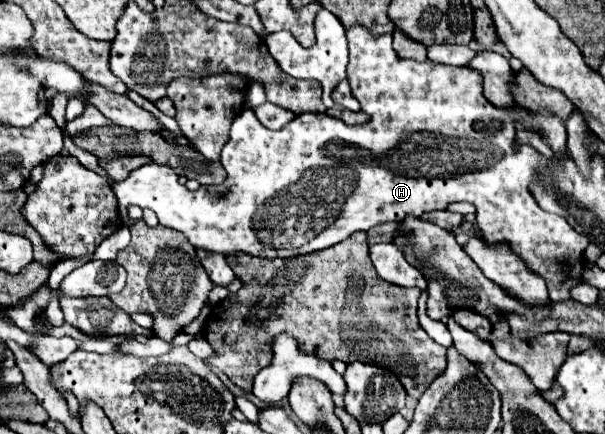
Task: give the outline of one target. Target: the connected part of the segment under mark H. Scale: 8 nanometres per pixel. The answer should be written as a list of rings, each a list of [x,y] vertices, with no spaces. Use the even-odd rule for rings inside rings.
[[[356,27],[354,31],[346,31],[346,37],[348,37],[348,45],[350,45],[350,63],[348,63],[348,79],[350,79],[350,87],[352,87],[352,93],[354,97],[360,101],[360,107],[364,109],[364,113],[370,115],[370,121],[364,123],[364,125],[346,125],[344,121],[340,119],[334,119],[330,115],[322,115],[320,121],[322,121],[322,127],[324,129],[314,129],[314,117],[296,117],[294,121],[290,121],[284,129],[280,131],[270,131],[266,129],[254,115],[252,109],[244,109],[236,121],[233,121],[230,128],[229,141],[224,145],[222,149],[222,163],[224,163],[224,169],[228,173],[226,181],[222,185],[200,185],[198,191],[190,191],[186,189],[184,185],[178,183],[178,177],[174,175],[174,169],[170,169],[168,165],[158,165],[158,163],[148,163],[140,169],[136,169],[134,173],[130,173],[128,181],[126,181],[126,203],[124,203],[124,183],[122,183],[122,207],[118,205],[118,211],[120,211],[120,217],[122,221],[126,223],[128,221],[128,207],[130,205],[138,205],[138,207],[149,208],[152,211],[156,211],[158,219],[162,225],[170,227],[170,229],[176,229],[180,233],[186,235],[186,239],[190,241],[190,245],[194,245],[196,249],[202,249],[202,251],[208,251],[208,253],[224,253],[224,255],[236,255],[236,253],[248,253],[248,255],[256,255],[256,257],[266,257],[266,259],[276,259],[276,257],[296,257],[296,255],[306,255],[306,253],[312,253],[312,251],[320,251],[320,249],[326,249],[326,247],[332,247],[344,239],[348,239],[354,231],[368,231],[370,227],[378,225],[378,223],[386,223],[386,221],[402,221],[406,219],[408,215],[414,215],[414,217],[420,217],[422,213],[428,213],[428,211],[443,210],[451,203],[468,201],[476,207],[476,225],[482,229],[484,233],[484,239],[486,241],[506,241],[510,243],[510,247],[530,265],[532,271],[540,273],[546,283],[548,283],[548,289],[550,289],[550,299],[570,299],[570,287],[574,287],[578,281],[582,281],[582,267],[584,267],[584,249],[588,247],[588,241],[586,237],[582,237],[580,233],[576,233],[572,229],[572,225],[568,221],[564,221],[564,217],[554,217],[552,213],[546,213],[538,207],[538,203],[534,201],[534,195],[530,193],[530,181],[536,181],[536,169],[540,167],[546,167],[546,165],[560,165],[566,155],[568,155],[568,149],[566,149],[566,141],[568,141],[568,133],[566,133],[566,127],[562,121],[558,121],[558,117],[554,117],[552,113],[534,113],[534,125],[526,125],[528,129],[536,129],[538,135],[550,145],[550,149],[554,151],[554,157],[542,157],[542,153],[538,153],[534,147],[530,145],[520,145],[516,147],[514,143],[514,129],[510,131],[510,123],[504,123],[506,119],[506,111],[500,111],[496,107],[490,105],[490,101],[486,101],[486,97],[482,95],[482,77],[468,69],[468,67],[452,67],[452,65],[442,65],[442,63],[434,63],[434,61],[424,61],[424,63],[418,63],[418,61],[412,61],[412,59],[400,59],[392,47],[392,35],[380,35],[380,37],[370,37],[368,31],[364,31],[362,27]],[[344,143],[348,145],[356,145],[356,147],[362,147],[362,149],[368,149],[370,153],[374,155],[344,155]],[[444,165],[466,165],[468,171],[464,173],[456,173],[456,169],[440,169]]]

